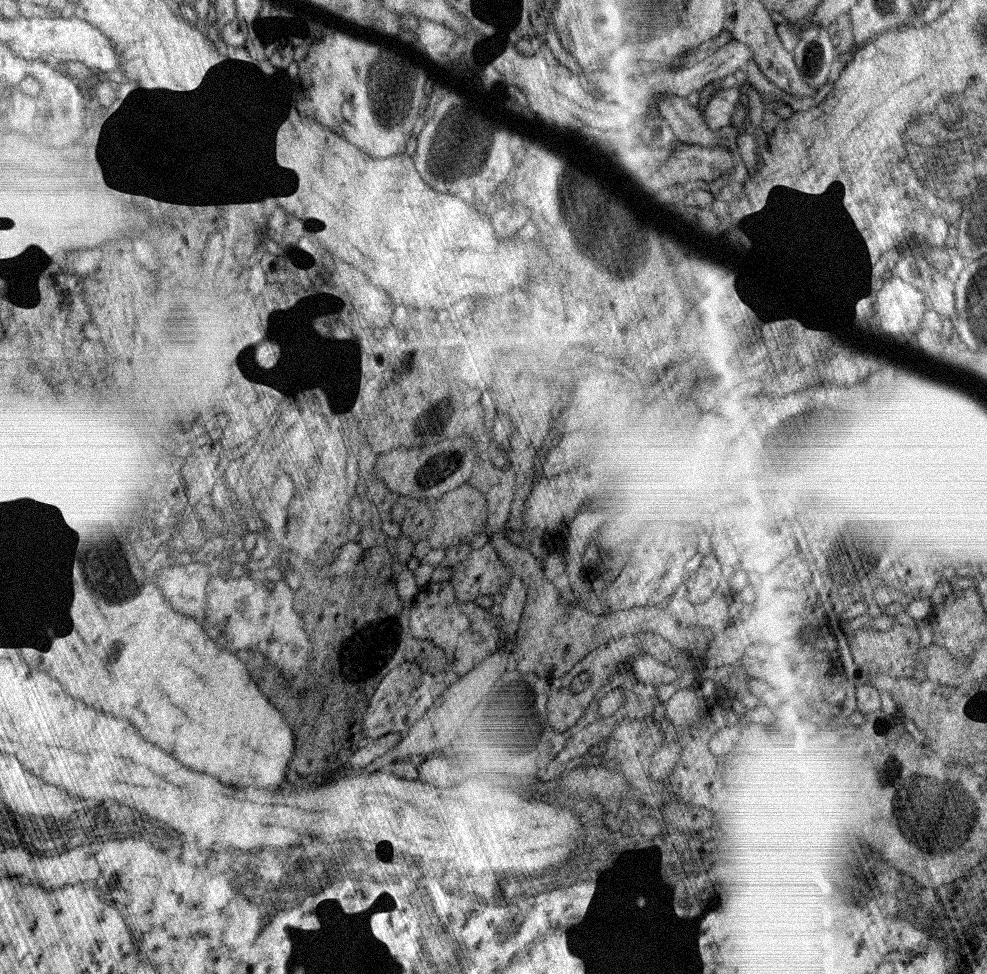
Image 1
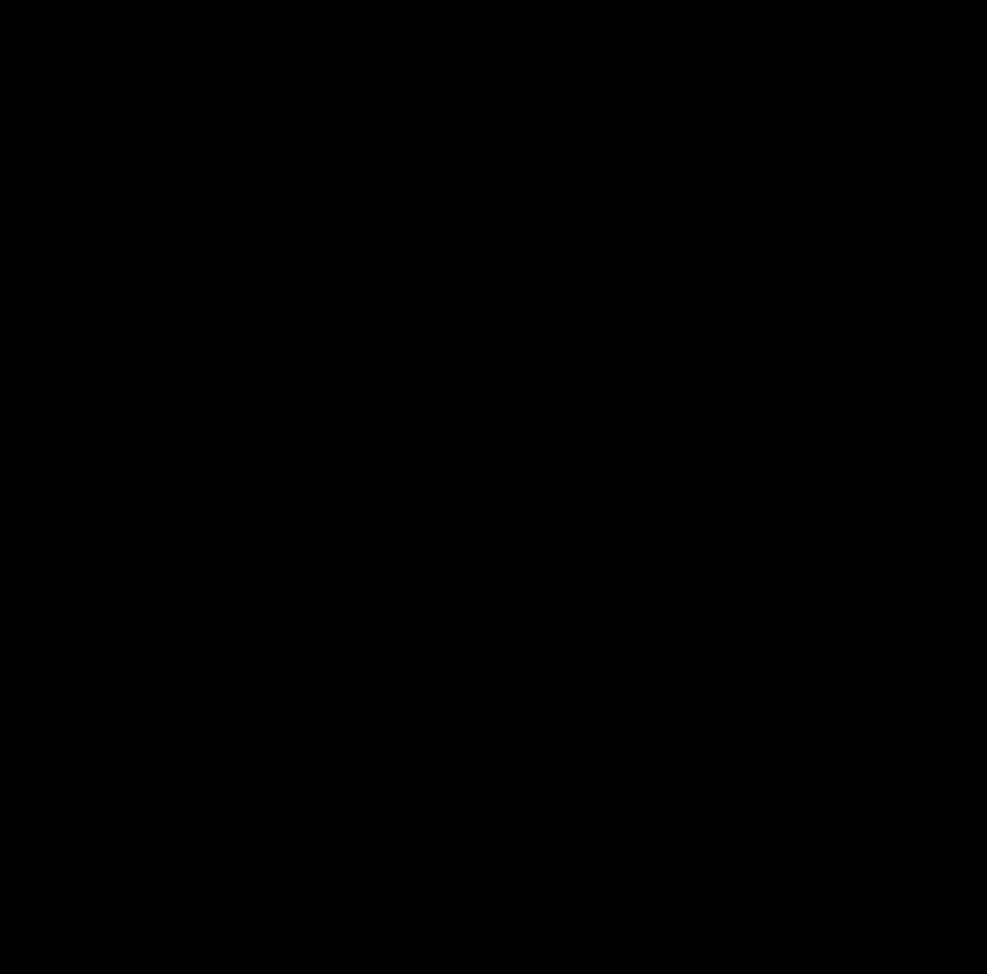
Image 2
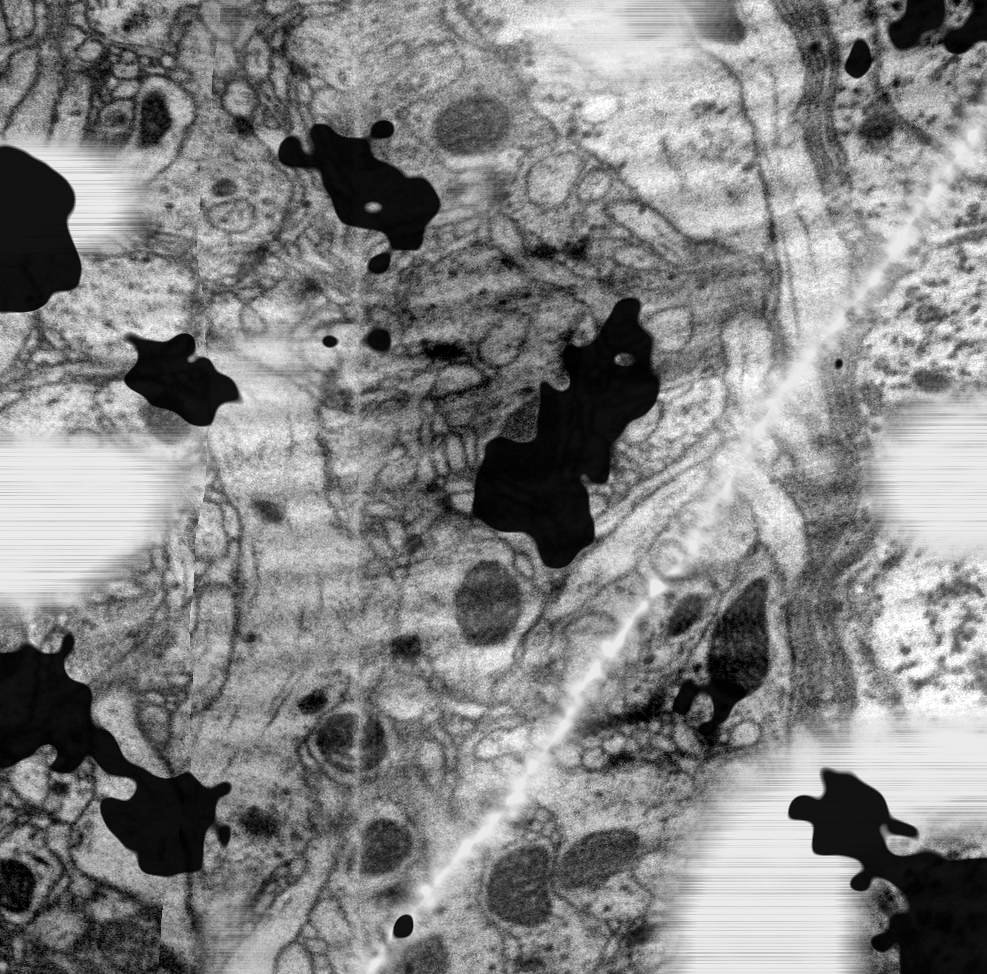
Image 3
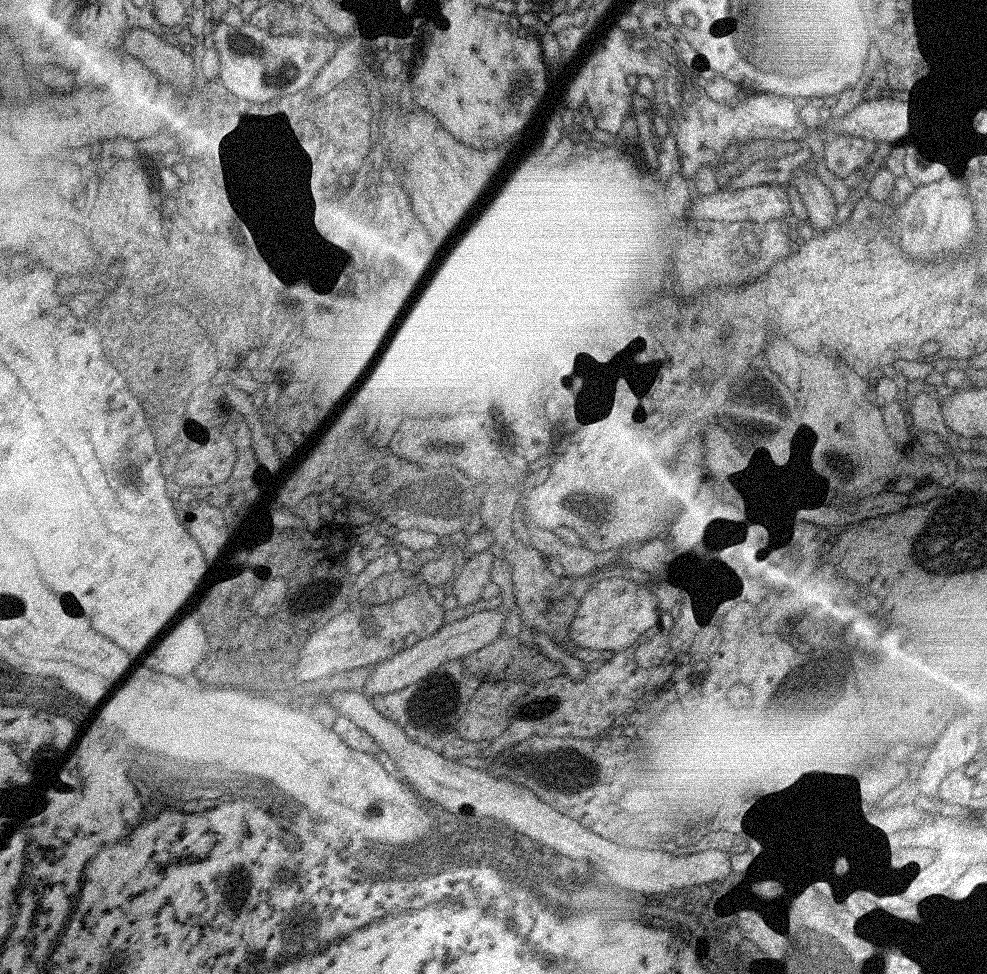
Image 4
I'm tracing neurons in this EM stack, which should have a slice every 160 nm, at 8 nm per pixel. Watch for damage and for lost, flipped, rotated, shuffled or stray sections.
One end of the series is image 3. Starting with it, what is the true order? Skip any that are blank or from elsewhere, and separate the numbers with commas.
3, 4, 1

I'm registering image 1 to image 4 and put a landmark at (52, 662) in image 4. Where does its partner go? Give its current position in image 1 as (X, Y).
(103, 788)

